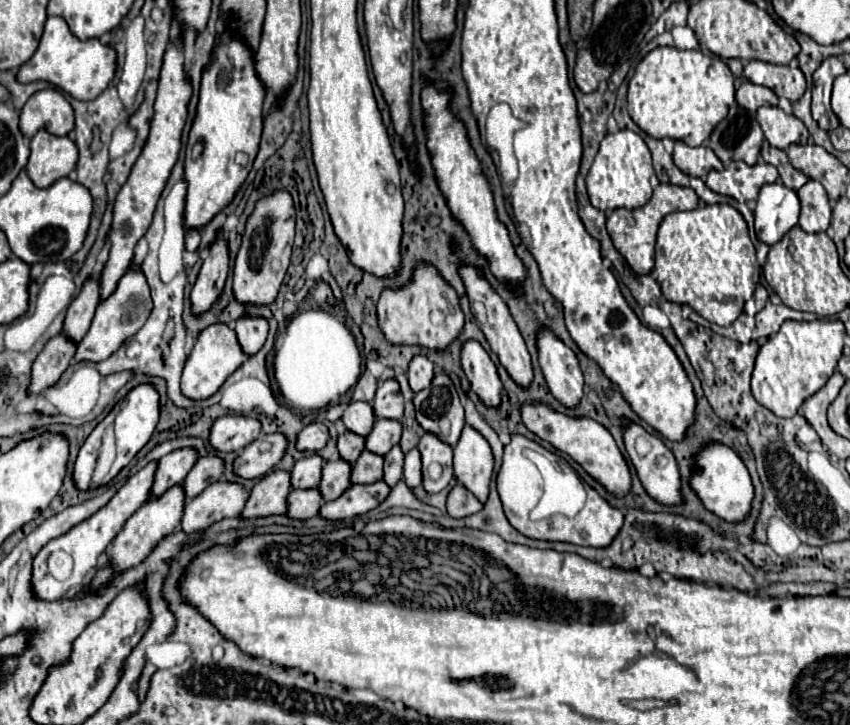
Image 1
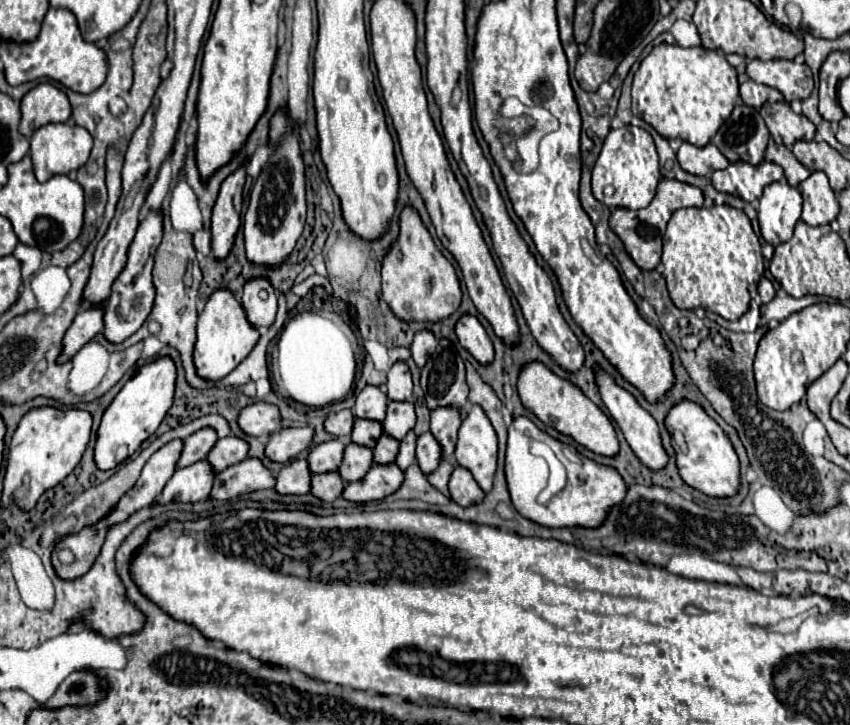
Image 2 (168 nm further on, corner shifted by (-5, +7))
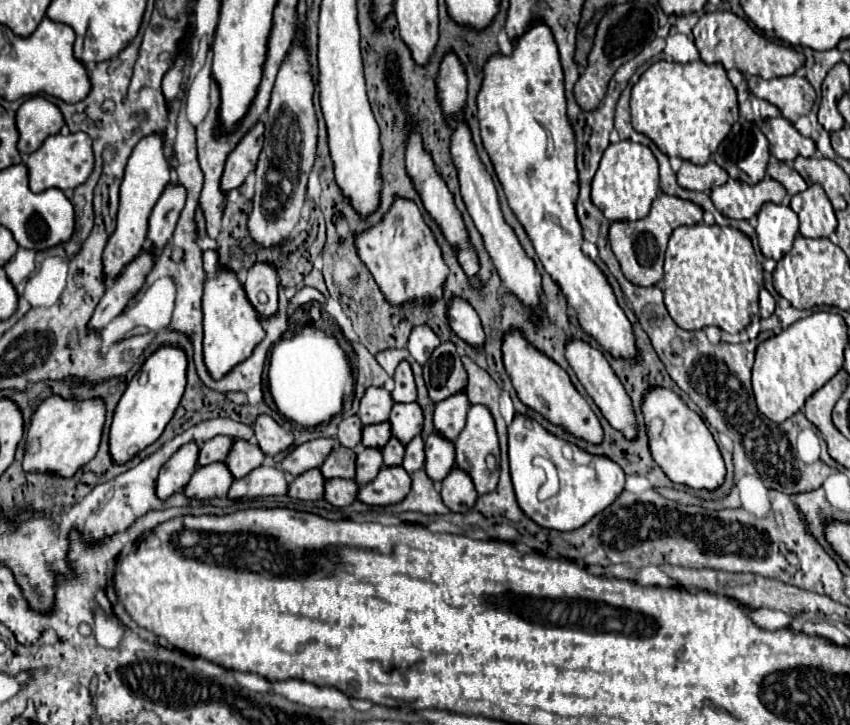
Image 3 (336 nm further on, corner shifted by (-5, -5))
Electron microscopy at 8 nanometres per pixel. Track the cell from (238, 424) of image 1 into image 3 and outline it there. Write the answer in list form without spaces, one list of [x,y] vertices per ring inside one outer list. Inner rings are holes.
[[[261,414],[255,424],[253,424],[253,430],[255,430],[255,438],[259,442],[259,448],[267,454],[267,456],[275,456],[283,450],[287,450],[293,442],[293,434],[291,430],[283,428],[281,424],[277,424],[271,416],[267,414]]]

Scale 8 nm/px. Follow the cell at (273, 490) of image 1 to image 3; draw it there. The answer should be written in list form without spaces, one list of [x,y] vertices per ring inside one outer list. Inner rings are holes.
[[[317,468],[307,470],[299,474],[291,484],[289,484],[289,498],[295,500],[321,500],[323,498],[323,476]]]

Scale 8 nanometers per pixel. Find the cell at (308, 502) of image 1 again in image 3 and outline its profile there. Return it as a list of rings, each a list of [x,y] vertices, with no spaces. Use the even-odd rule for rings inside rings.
[[[343,478],[325,480],[325,500],[337,508],[349,506],[351,502],[355,502],[357,488],[359,486],[355,484],[355,480],[343,480]]]

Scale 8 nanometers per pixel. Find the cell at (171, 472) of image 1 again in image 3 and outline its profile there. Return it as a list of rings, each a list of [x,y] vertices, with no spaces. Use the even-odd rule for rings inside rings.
[[[215,436],[211,440],[207,440],[201,450],[199,450],[199,458],[197,458],[197,466],[207,466],[211,462],[221,462],[225,460],[229,448],[231,448],[233,440],[227,440],[227,436]]]

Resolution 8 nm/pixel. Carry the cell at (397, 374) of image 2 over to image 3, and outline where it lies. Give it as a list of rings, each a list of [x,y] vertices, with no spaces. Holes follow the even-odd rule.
[[[409,362],[399,364],[399,368],[395,370],[393,380],[395,380],[395,388],[393,388],[391,396],[393,396],[395,402],[399,402],[399,404],[409,404],[409,402],[415,402],[415,400],[417,400],[415,380],[413,380],[413,372],[411,372]]]

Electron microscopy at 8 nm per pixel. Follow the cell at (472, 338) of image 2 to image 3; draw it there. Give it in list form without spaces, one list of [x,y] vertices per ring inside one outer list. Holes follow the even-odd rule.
[[[455,298],[449,312],[447,312],[451,330],[465,340],[469,346],[473,348],[481,348],[485,344],[485,332],[481,326],[481,320],[477,316],[477,312],[461,298]]]

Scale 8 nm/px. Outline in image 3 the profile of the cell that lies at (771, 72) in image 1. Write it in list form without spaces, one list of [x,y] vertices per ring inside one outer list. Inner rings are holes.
[[[795,74],[771,80],[751,76],[747,84],[757,98],[775,104],[789,122],[795,122],[799,116],[807,116],[815,104],[813,86],[807,82],[807,78],[799,78]]]

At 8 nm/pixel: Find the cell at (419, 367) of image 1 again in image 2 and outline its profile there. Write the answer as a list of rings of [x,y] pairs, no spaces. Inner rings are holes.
[[[423,330],[423,332],[417,332],[417,334],[415,334],[415,338],[413,338],[409,350],[411,350],[413,360],[415,360],[415,364],[417,364],[419,368],[425,366],[429,354],[435,350],[435,346],[437,346],[437,338],[433,336],[433,332]]]

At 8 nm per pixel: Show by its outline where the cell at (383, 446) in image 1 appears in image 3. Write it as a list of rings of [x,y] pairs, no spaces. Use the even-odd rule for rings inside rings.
[[[417,402],[411,404],[395,404],[389,416],[391,436],[395,436],[401,444],[409,444],[415,436],[421,434],[423,412]]]

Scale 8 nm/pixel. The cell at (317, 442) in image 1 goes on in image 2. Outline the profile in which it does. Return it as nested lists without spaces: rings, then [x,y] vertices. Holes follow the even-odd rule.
[[[341,410],[337,414],[331,414],[327,420],[325,420],[325,428],[327,432],[331,432],[333,436],[349,436],[351,434],[351,428],[353,428],[353,422],[355,422],[355,416],[351,410]]]

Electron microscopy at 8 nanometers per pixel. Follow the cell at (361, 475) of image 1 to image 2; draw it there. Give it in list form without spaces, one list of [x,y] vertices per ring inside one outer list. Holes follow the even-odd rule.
[[[383,434],[377,442],[377,446],[373,448],[373,456],[375,456],[375,464],[389,464],[395,460],[399,452],[399,442],[393,436]]]

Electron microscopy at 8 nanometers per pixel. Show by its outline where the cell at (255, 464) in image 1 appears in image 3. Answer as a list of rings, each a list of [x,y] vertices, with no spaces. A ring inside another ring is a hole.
[[[317,438],[317,440],[309,440],[301,446],[297,446],[293,452],[289,452],[283,462],[281,468],[285,472],[291,472],[293,476],[299,476],[305,470],[311,468],[319,468],[323,464],[323,460],[327,458],[327,454],[331,452],[333,440],[329,438]]]

